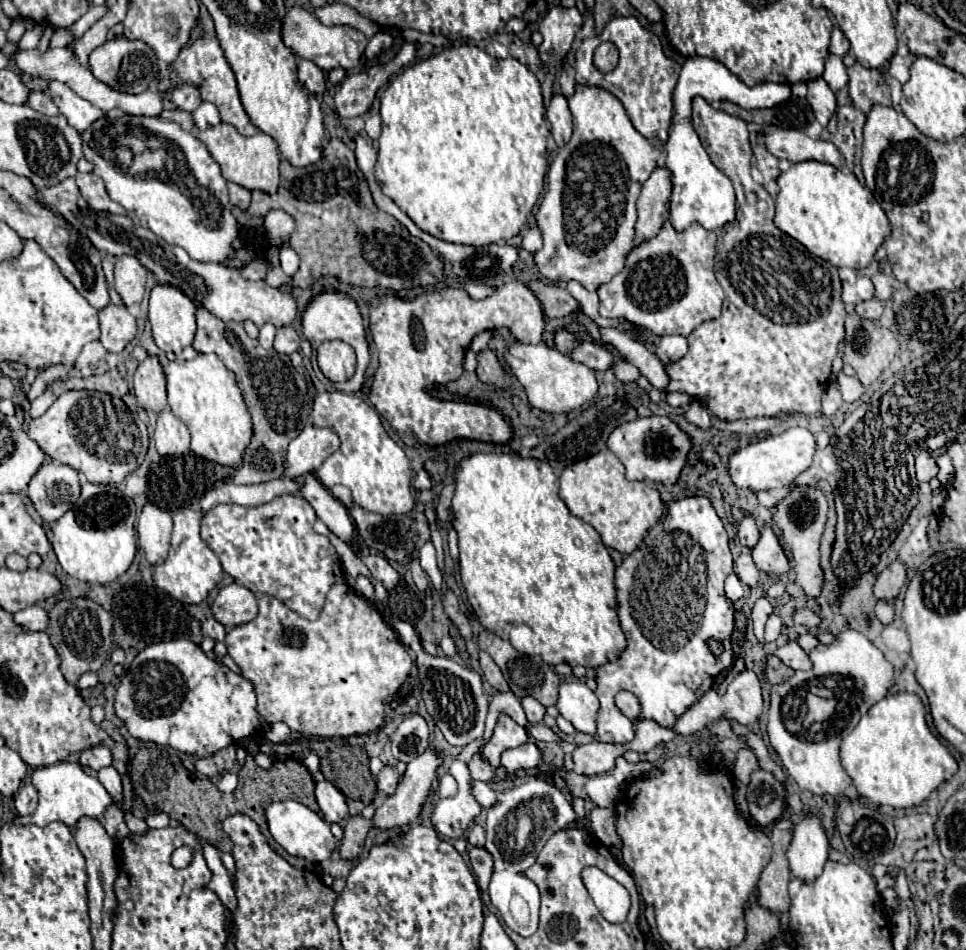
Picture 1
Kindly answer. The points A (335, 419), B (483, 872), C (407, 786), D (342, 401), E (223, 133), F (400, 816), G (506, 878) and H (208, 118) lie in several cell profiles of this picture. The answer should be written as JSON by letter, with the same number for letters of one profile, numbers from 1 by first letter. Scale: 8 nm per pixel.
{"A":1,"B":2,"C":3,"D":1,"E":4,"F":3,"G":5,"H":6}

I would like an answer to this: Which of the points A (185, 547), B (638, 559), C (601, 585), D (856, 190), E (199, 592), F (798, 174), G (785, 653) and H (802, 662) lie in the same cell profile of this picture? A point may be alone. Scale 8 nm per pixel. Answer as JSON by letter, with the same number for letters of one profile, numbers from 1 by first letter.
{"A":1,"B":2,"C":3,"D":4,"E":1,"F":4,"G":5,"H":5}

